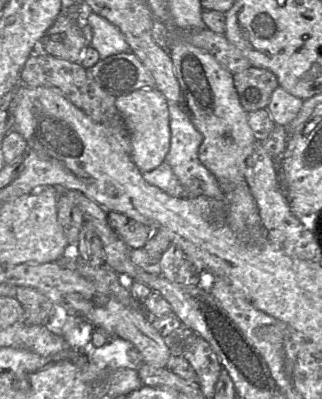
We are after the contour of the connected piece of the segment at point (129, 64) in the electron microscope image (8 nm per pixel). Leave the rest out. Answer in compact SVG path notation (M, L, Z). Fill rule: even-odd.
M132 52L119 53L100 60L87 69L87 74L116 99L138 89L156 88L153 76Z

